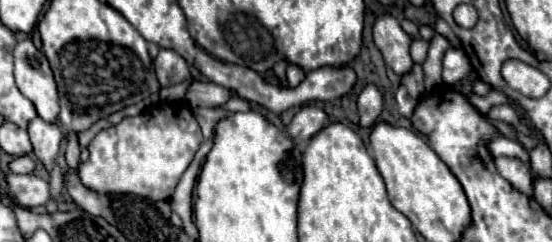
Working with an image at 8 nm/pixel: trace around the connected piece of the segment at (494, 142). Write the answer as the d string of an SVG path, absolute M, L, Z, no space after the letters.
M503 136L491 138L491 140L487 142L487 148L489 148L489 152L491 152L493 156L515 156L515 158L523 160L525 164L529 164L529 154L527 154L527 150L525 150L519 142L515 142L515 140L509 140L509 138L503 138Z

